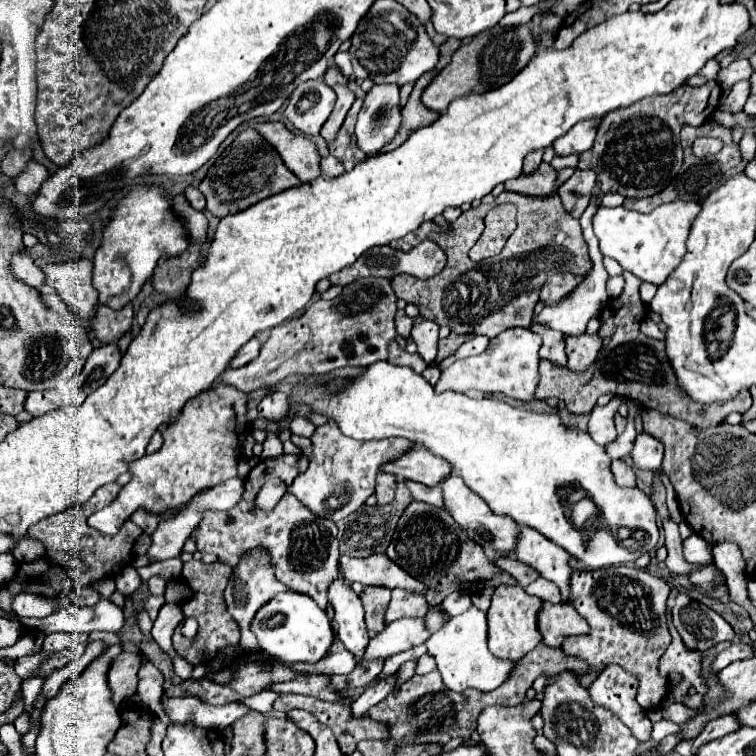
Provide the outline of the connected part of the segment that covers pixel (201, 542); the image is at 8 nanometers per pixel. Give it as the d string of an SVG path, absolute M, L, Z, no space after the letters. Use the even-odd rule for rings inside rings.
M282 454L278 458L260 460L250 470L248 478L244 480L242 500L232 510L226 510L226 512L216 512L216 510L204 512L204 518L200 520L200 524L196 526L196 530L192 532L190 538L196 542L198 552L216 554L218 560L228 564L228 566L236 566L240 556L254 546L268 548L270 556L272 556L272 562L276 566L276 578L286 588L290 588L294 592L308 594L322 610L326 610L326 606L328 606L326 586L332 580L332 572L336 572L338 558L340 558L336 524L332 520L326 520L326 518L316 518L292 492L286 492L282 496L282 500L278 502L278 506L270 512L262 512L262 510L254 508L256 492L266 482L268 474L276 474L288 486L292 486L294 478L300 472L304 472L306 468L308 468L308 458L304 454L302 456ZM282 470L288 470L288 476ZM332 566L334 566L334 570L332 570Z

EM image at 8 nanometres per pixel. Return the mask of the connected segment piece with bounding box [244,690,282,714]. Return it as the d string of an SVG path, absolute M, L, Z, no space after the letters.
M262 690L250 698L244 698L246 700L246 706L262 712L262 714L268 714L272 712L274 708L274 702L276 702L276 696L282 696L282 692L276 692L276 690Z

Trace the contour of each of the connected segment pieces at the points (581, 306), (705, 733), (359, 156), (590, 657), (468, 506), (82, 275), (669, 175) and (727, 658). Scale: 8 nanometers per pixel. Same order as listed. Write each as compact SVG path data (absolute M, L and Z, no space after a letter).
M593 194L588 210L580 216L582 232L584 232L584 238L586 238L588 248L590 248L590 258L592 258L592 262L594 262L592 270L584 276L584 280L582 280L570 294L566 294L566 296L564 296L562 300L558 300L558 302L552 302L550 306L546 306L546 308L533 319L533 322L546 324L546 326L550 326L550 328L554 328L554 330L566 332L568 336L578 336L578 334L582 334L582 332L586 330L588 320L590 320L592 316L598 316L600 310L602 310L602 306L604 306L606 300L608 300L608 294L606 294L608 272L604 270L604 264L602 264L602 254L600 254L600 250L598 250L598 238L596 238L594 232L592 232L592 214L596 212L596 208L598 208L598 204L596 204L595 195Z
M726 714L726 716L720 716L718 720L708 722L708 726L704 726L704 730L702 730L702 736L696 738L696 742L692 742L692 754L696 754L696 746L700 742L710 742L712 738L720 738L732 730L738 730L740 726L742 724L740 724L736 714Z
M356 100L352 104L352 108L348 110L346 114L346 120L336 136L336 140L328 146L330 148L330 154L336 156L344 170L352 170L352 166L356 166L358 162L362 162L366 158L366 154L358 148L356 144L356 134L354 134L354 126L356 126L356 116L360 112L360 106L362 106L362 100Z
M612 566L600 572L572 572L570 576L570 600L576 612L588 622L590 634L568 636L562 642L566 654L580 656L592 666L590 676L578 678L586 688L596 674L608 666L618 664L626 672L638 678L636 700L644 710L656 708L668 692L668 680L656 674L656 662L668 648L666 630L666 598L670 588L662 578L648 574L646 570Z
M452 472L448 474L440 484L440 490L442 490L442 498L444 498L444 510L466 530L466 534L478 542L484 552L490 556L490 560L506 550L506 552L512 552L514 550L514 544L516 544L516 536L518 536L518 524L510 518L510 516L502 516L502 514L494 514L488 504L478 496L474 494L472 490L468 490L464 486L464 482Z
M78 258L62 264L44 264L40 270L46 276L46 284L52 286L58 296L68 304L78 318L88 320L96 308L98 294L92 286L92 262Z
M718 82L702 86L684 84L680 90L664 96L644 98L624 110L606 114L598 126L594 146L578 156L578 170L594 170L598 188L608 194L616 192L626 198L644 198L658 194L678 174L682 166L680 130L682 126L702 126L718 108Z
M730 644L726 650L722 650L716 658L714 658L714 662L712 662L712 666L710 666L710 672L720 672L722 668L726 668L730 662L734 662L734 660L744 660L744 658L752 658L754 656L754 648L750 646L750 644Z

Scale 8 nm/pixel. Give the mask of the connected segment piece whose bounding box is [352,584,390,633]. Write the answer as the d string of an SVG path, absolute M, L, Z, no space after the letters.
M352 584L352 590L360 596L365 610L365 623L369 631L381 632L384 624L384 606L388 606L390 590L380 586L360 586Z

